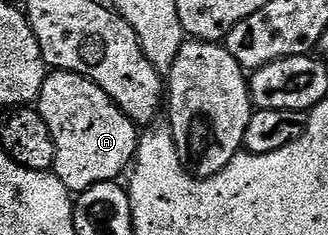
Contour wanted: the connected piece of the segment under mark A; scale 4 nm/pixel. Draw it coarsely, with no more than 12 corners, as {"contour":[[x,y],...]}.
{"contour":[[47,72],[36,102],[54,176],[77,195],[118,181],[135,125],[79,73]]}

